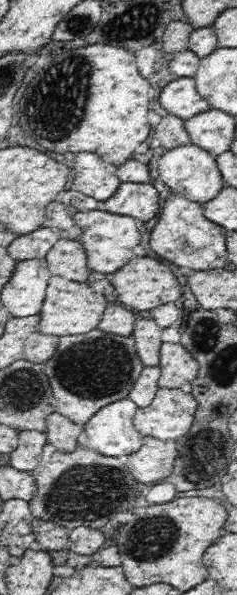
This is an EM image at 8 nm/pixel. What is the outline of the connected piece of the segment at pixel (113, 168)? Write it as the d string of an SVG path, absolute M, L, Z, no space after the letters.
M76 153L74 161L69 165L75 171L70 189L84 193L97 201L107 201L115 195L122 182L116 174L118 166L107 162L97 153Z

